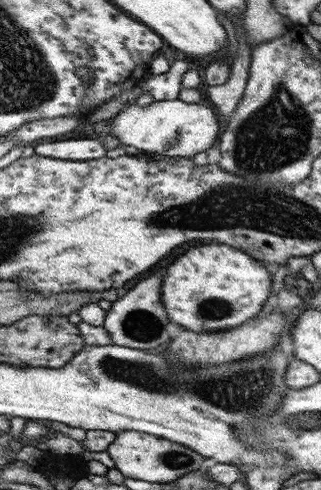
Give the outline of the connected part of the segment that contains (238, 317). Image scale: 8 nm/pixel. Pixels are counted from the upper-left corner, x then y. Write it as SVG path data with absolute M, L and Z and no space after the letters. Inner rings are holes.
M210 244L190 248L168 268L168 276L164 276L161 296L169 319L186 330L226 330L238 328L252 316L256 316L264 302L270 296L270 270L248 254L224 246Z

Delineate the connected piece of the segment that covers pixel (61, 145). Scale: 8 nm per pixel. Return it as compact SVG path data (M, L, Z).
M62 139L34 148L36 155L57 160L98 160L106 156L107 151L96 139Z

